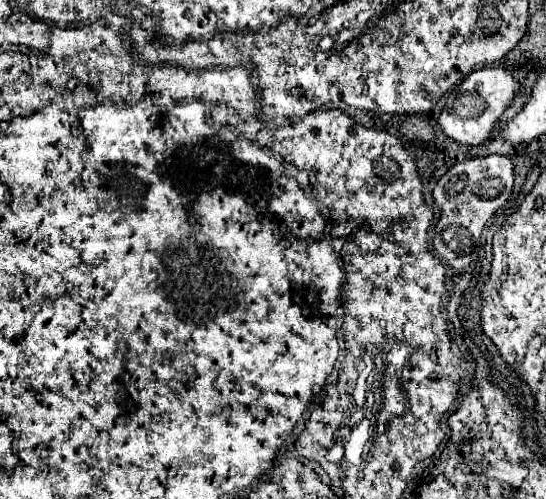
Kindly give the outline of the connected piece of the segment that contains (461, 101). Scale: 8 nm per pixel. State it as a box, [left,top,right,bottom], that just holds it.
[439,66,519,144]

